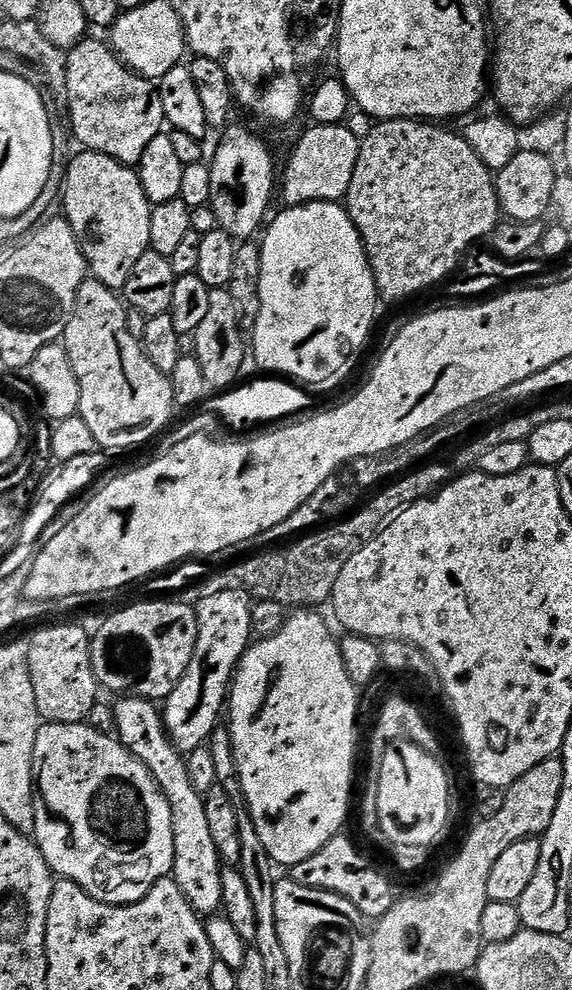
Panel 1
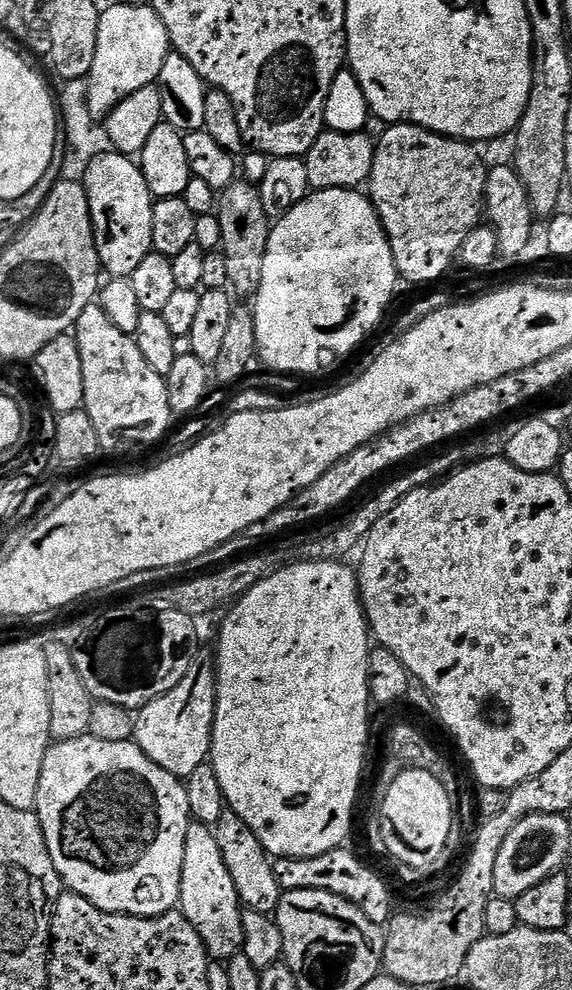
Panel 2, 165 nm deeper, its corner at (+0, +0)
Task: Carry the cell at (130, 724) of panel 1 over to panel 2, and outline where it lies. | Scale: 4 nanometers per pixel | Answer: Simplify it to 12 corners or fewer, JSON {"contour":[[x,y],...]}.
{"contour":[[186,830],[178,910],[213,961],[243,949],[215,831]]}

